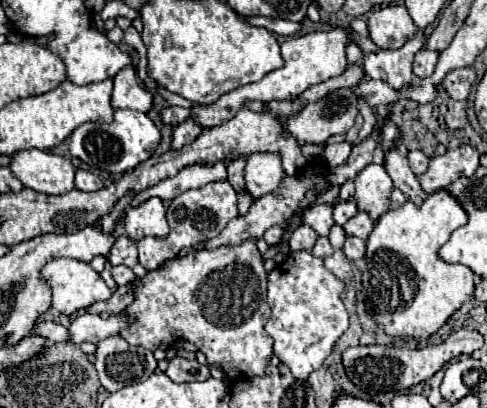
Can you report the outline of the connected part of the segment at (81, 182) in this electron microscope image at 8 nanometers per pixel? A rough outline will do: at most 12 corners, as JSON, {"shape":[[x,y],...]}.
{"shape":[[86,170],[76,172],[76,188],[94,192],[104,188],[96,174]]}

